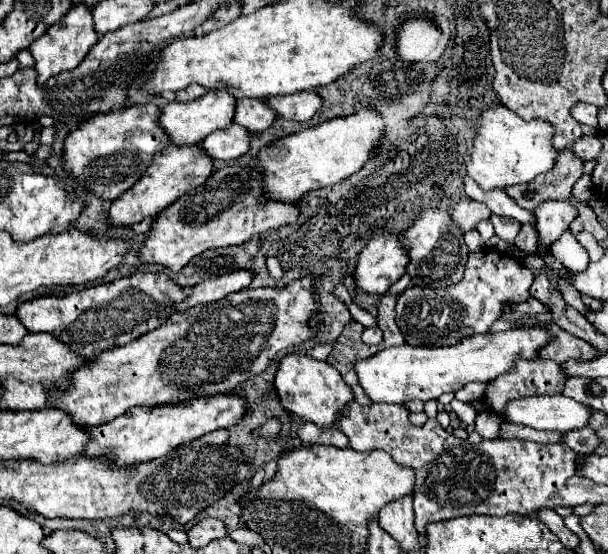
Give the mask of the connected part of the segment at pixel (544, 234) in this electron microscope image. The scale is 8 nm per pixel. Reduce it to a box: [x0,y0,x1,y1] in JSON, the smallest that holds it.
[536,202,578,248]

